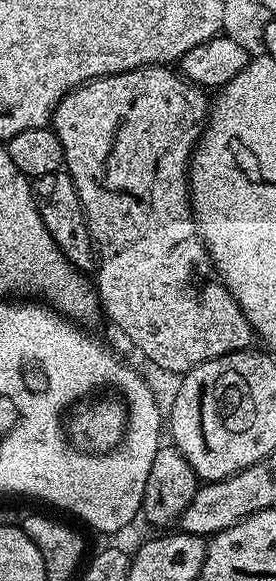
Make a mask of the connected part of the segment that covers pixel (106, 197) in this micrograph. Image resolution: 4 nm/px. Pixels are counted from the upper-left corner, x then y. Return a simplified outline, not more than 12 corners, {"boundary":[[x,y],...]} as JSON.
{"boundary":[[170,69],[82,84],[52,130],[100,311],[150,363],[217,359],[188,170],[208,99]]}

